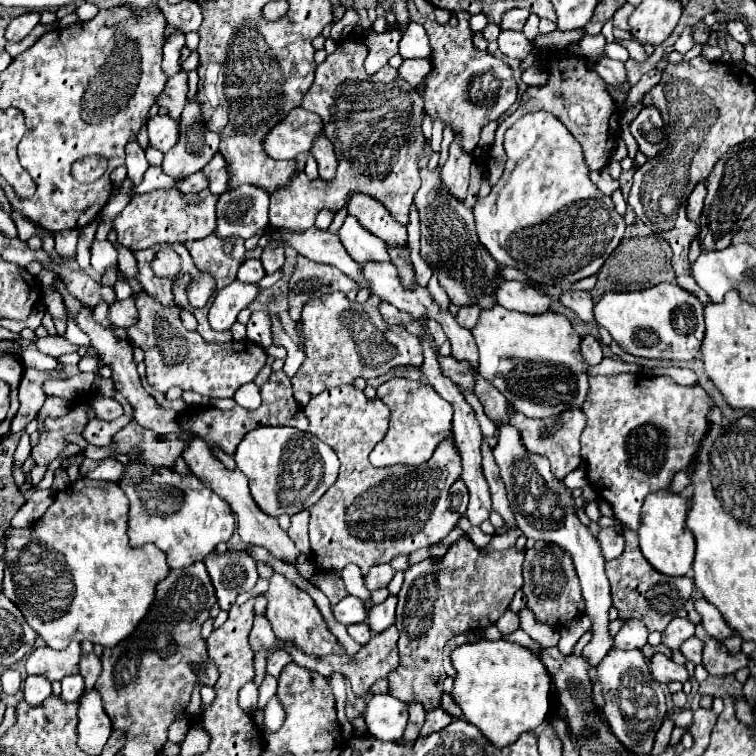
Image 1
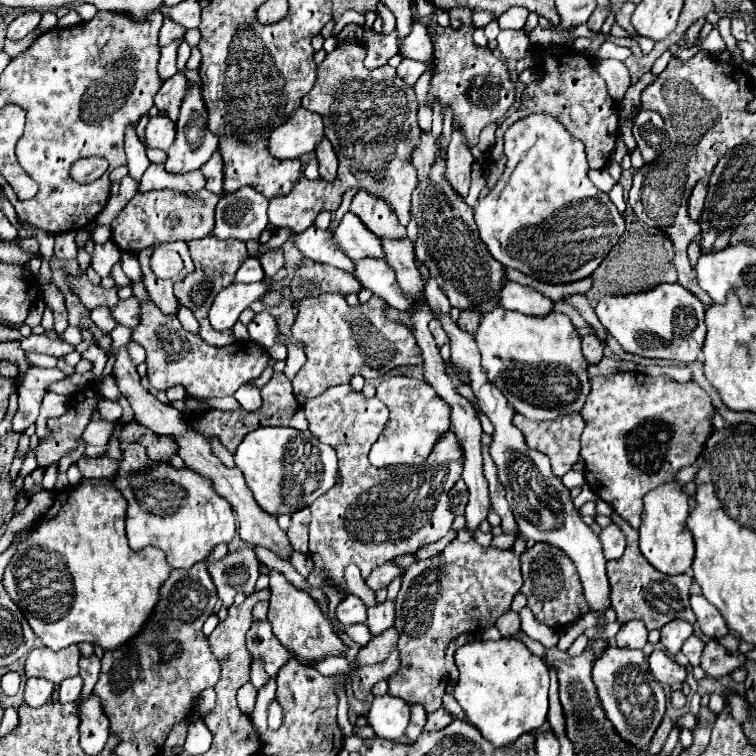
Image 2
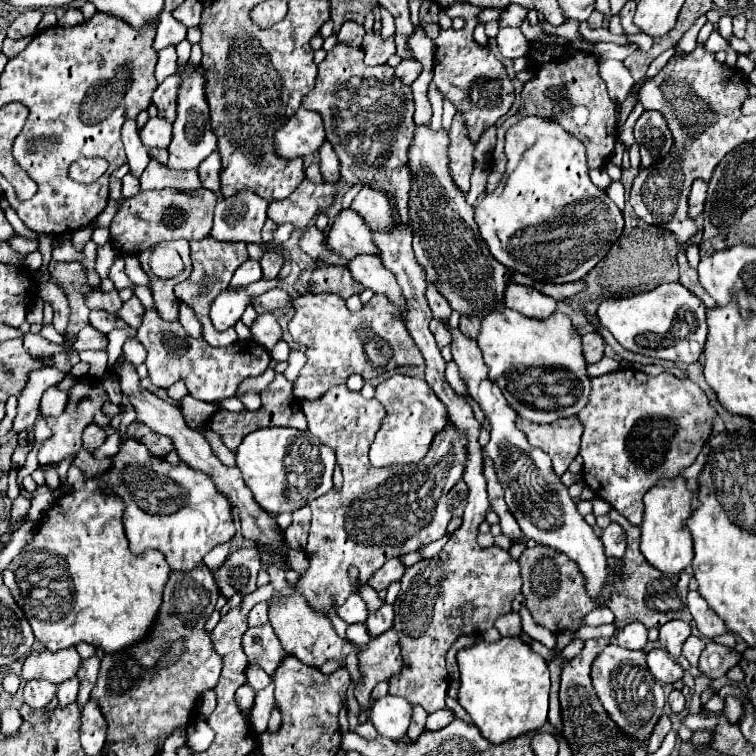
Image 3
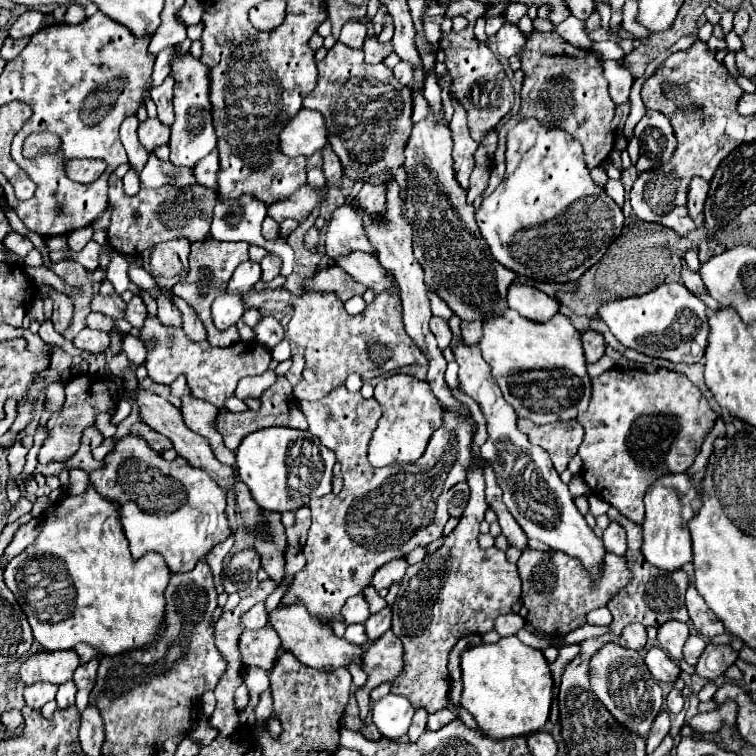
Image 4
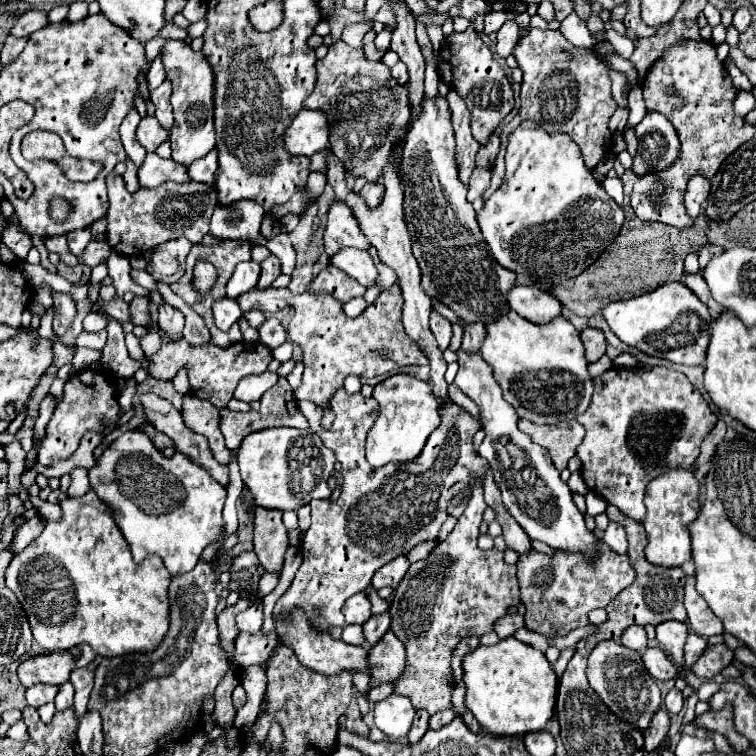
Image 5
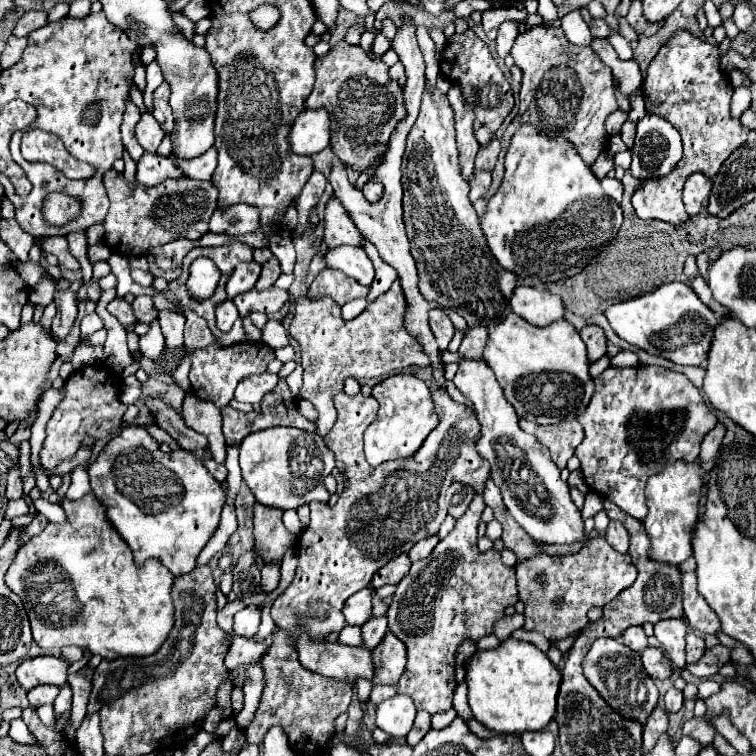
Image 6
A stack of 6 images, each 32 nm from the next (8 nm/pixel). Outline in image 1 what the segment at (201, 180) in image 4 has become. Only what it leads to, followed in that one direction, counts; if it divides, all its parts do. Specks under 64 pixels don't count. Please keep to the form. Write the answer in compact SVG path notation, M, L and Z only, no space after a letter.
M216 152L216 156L204 166L202 172L208 176L208 190L212 194L224 194L226 192L228 174L226 174L226 162L224 162L220 152Z

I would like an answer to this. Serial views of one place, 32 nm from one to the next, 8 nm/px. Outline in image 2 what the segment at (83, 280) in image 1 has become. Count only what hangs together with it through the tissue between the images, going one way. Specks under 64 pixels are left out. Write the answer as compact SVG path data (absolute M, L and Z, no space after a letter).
M86 276L72 280L72 286L74 286L74 292L80 296L80 300L86 304L88 310L94 310L98 306L106 306L108 310L112 310L120 302L116 288L106 290L102 286L94 286L94 284L90 284L90 280Z

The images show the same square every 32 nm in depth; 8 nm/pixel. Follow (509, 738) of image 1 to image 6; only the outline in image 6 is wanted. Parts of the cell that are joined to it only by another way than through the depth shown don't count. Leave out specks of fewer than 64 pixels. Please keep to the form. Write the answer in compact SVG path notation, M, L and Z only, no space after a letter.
M508 638L496 650L470 658L466 670L468 704L474 718L496 734L542 730L552 720L562 674L538 646Z

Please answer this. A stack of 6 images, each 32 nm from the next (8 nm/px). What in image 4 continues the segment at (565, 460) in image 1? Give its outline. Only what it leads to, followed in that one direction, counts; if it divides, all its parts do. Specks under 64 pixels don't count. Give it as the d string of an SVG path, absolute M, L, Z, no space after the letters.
M518 420L518 426L528 434L532 444L538 444L550 452L550 458L558 472L566 470L584 436L584 428L578 424L578 420L564 420L546 426L536 426L530 420Z

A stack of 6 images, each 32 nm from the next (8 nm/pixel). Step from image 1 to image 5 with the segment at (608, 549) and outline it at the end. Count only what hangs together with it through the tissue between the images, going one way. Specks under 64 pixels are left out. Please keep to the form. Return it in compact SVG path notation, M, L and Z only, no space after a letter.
M610 522L610 526L604 532L604 542L618 554L626 554L628 550L628 536L620 522Z

